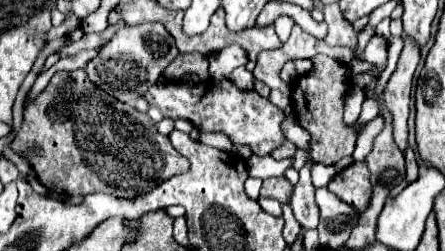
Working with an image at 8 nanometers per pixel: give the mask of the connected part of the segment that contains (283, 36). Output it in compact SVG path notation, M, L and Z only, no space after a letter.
M279 16L275 20L275 30L277 30L277 36L279 36L281 42L285 42L289 38L293 26L295 26L295 20L291 16Z

